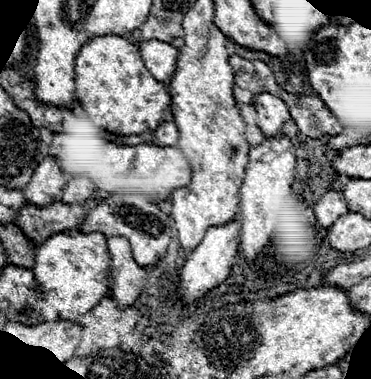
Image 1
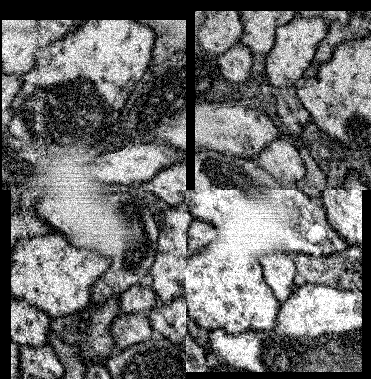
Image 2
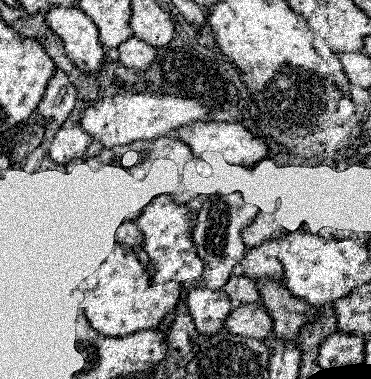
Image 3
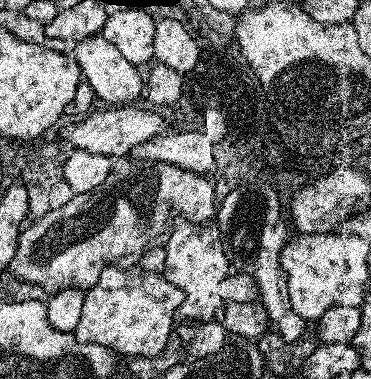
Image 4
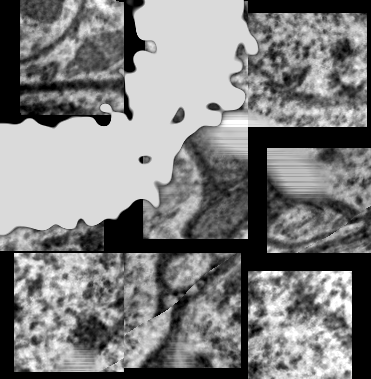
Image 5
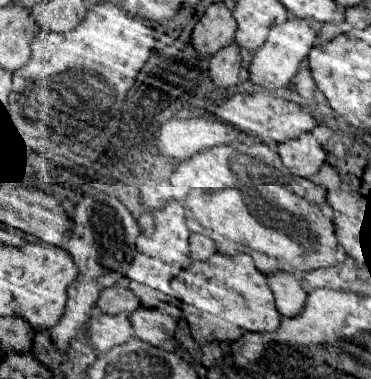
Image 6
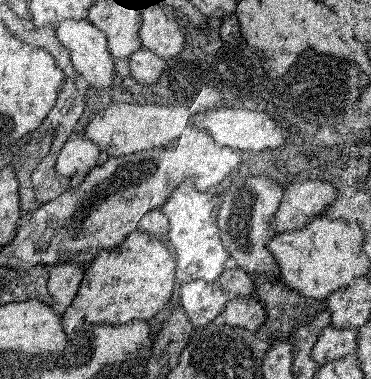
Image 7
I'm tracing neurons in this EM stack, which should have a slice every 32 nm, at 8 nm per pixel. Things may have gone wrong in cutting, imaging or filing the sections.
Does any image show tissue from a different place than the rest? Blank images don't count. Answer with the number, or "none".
5

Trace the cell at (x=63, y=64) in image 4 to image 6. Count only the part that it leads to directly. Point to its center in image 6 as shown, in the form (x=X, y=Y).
(x=370, y=76)

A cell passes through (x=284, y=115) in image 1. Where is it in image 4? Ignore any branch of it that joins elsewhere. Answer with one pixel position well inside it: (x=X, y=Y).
(x=84, y=172)

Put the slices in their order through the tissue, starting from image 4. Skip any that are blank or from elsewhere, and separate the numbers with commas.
4, 6, 2, 7, 3, 1

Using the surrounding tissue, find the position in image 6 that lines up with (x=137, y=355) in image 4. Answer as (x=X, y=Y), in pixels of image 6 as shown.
(x=216, y=344)

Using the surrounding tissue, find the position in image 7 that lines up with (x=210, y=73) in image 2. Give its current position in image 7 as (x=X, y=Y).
(x=173, y=78)

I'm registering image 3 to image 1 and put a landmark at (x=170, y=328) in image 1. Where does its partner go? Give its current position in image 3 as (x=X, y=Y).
(x=305, y=155)

